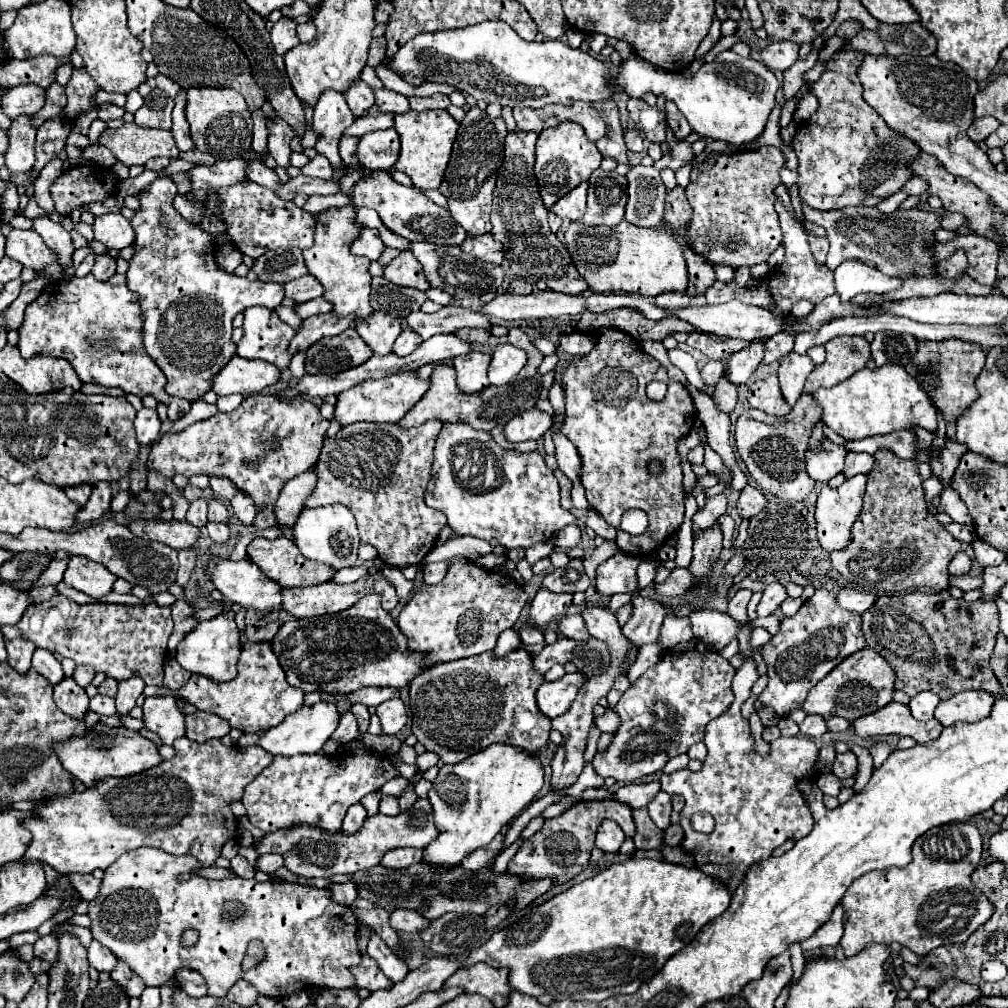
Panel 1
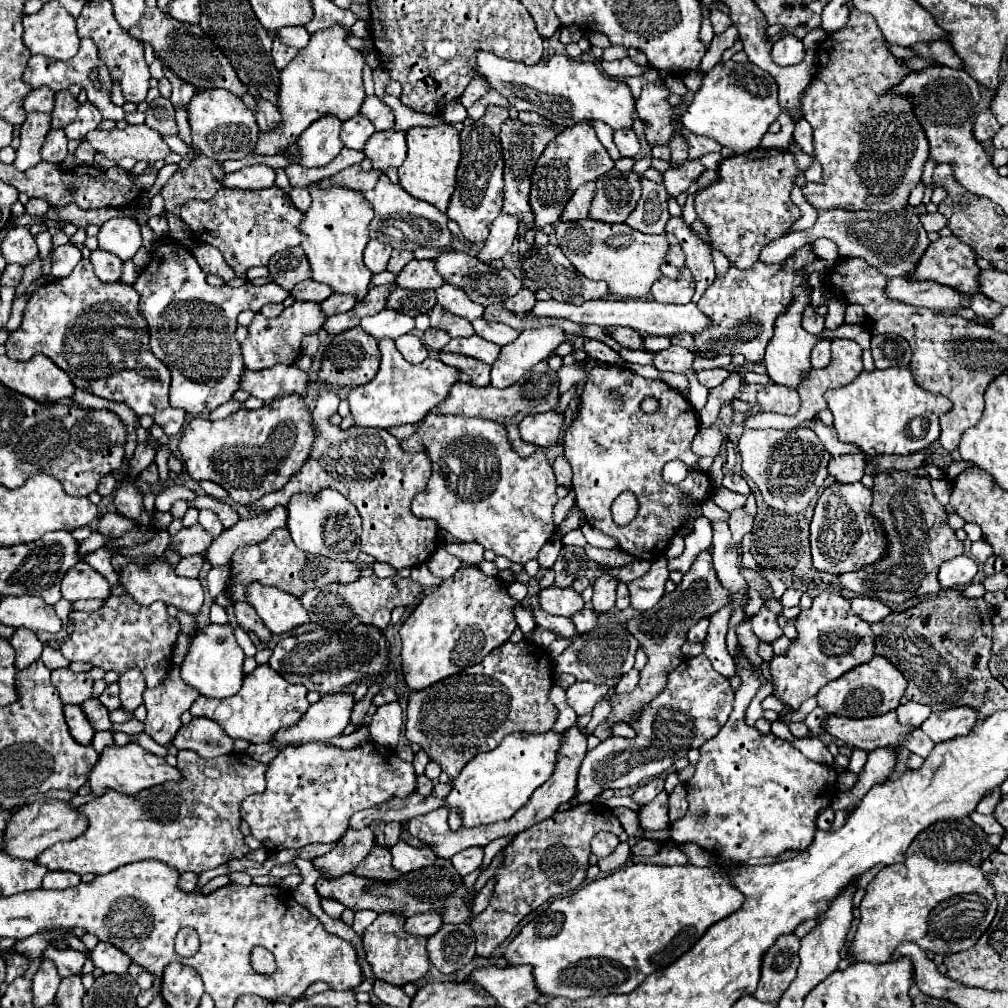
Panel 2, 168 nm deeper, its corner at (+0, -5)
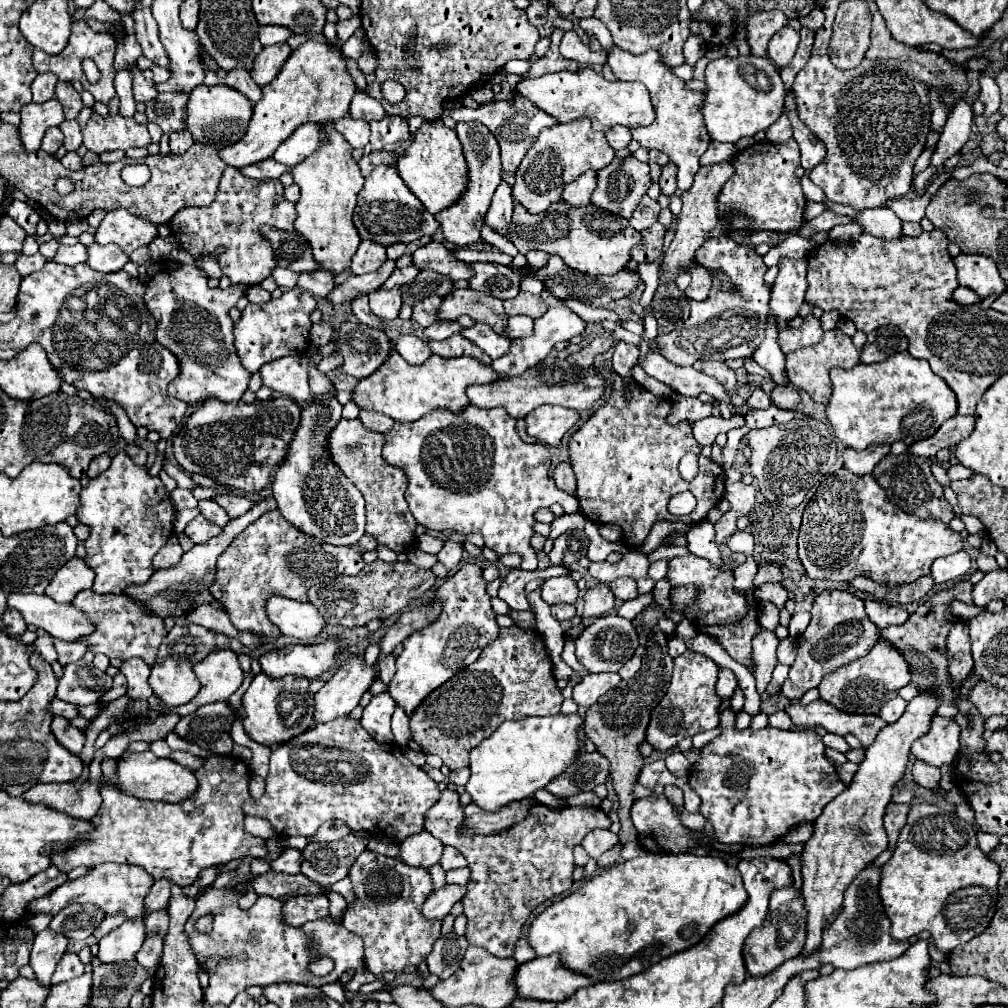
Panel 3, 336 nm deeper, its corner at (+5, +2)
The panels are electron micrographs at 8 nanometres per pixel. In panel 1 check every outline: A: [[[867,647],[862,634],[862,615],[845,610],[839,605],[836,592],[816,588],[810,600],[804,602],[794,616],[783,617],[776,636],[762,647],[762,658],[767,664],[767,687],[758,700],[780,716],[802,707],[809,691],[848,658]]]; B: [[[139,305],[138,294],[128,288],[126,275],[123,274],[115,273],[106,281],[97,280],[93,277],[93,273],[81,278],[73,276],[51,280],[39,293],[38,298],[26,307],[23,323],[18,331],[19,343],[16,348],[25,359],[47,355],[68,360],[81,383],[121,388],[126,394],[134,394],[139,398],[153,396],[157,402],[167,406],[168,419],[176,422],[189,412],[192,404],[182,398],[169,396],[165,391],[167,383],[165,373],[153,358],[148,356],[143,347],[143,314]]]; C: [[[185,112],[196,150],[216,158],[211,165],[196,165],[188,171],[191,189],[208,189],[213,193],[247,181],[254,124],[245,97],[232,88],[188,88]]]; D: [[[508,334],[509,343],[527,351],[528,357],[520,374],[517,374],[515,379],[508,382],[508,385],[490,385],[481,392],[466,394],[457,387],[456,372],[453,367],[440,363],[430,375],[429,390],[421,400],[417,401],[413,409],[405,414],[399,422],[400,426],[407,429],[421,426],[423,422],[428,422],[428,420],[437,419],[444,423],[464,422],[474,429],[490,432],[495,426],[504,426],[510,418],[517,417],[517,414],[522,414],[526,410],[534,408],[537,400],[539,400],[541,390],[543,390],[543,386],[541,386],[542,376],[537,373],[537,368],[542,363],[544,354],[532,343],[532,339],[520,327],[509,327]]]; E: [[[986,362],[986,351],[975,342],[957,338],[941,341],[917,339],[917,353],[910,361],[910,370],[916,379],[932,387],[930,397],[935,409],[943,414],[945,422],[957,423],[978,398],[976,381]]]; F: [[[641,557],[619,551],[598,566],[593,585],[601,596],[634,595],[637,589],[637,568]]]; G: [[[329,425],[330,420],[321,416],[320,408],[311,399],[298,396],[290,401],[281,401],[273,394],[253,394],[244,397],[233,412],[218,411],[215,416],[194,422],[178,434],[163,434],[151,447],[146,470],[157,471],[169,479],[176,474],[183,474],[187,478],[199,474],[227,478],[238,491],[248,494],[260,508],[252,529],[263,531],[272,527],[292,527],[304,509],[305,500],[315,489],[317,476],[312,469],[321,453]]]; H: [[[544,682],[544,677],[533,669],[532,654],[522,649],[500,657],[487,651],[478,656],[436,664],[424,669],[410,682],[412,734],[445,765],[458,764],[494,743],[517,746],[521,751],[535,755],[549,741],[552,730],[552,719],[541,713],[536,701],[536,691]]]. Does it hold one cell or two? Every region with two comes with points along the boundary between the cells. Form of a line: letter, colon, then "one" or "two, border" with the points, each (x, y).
A: one
B: one
C: two, border (249, 158), (234, 157), (216, 160)
D: one
E: one
F: one
G: two, border (311, 469), (297, 474), (278, 493), (273, 504), (277, 526)
H: one

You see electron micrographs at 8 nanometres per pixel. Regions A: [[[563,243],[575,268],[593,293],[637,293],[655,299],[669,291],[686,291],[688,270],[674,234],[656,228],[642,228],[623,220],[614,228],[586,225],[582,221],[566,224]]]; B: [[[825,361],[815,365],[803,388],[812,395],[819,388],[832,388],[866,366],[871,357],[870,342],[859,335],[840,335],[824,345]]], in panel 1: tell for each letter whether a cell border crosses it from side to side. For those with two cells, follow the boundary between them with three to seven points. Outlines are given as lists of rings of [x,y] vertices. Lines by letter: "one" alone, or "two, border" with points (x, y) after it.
A: one
B: one

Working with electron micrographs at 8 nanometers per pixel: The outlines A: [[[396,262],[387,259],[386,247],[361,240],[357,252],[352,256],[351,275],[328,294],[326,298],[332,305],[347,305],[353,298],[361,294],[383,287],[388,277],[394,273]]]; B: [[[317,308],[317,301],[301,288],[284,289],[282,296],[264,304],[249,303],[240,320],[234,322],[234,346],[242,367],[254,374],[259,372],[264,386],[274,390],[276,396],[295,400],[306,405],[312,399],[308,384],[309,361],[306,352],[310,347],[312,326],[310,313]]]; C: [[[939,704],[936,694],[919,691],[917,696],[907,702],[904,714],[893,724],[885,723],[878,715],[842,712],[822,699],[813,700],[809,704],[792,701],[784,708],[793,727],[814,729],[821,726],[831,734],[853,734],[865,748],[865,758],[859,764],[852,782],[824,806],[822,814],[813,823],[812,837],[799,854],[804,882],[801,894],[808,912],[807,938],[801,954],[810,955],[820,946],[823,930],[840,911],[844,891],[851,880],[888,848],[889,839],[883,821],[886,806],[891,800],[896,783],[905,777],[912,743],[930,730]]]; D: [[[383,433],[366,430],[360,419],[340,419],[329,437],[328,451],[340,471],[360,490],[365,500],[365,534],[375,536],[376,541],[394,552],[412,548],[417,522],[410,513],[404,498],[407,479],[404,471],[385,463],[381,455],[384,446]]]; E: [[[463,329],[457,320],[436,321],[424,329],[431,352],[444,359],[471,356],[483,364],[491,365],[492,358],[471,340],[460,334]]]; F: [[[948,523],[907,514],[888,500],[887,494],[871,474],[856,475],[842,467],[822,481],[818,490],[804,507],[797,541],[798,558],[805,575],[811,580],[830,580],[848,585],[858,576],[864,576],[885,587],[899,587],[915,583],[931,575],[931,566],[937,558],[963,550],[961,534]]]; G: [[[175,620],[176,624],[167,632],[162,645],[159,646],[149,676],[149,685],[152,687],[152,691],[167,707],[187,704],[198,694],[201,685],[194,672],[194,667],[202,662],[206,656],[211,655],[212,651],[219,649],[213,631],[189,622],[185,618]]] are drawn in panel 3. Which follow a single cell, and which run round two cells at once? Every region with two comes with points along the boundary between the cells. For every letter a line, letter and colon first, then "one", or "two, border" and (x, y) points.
A: two, border (386, 258), (374, 271), (363, 274), (351, 274)
B: two, border (304, 355), (285, 355), (265, 363), (259, 371)
C: two, border (887, 725), (875, 737), (865, 749)
D: one
E: two, border (459, 333), (453, 333), (444, 339), (430, 339), (427, 341)
F: one
G: one

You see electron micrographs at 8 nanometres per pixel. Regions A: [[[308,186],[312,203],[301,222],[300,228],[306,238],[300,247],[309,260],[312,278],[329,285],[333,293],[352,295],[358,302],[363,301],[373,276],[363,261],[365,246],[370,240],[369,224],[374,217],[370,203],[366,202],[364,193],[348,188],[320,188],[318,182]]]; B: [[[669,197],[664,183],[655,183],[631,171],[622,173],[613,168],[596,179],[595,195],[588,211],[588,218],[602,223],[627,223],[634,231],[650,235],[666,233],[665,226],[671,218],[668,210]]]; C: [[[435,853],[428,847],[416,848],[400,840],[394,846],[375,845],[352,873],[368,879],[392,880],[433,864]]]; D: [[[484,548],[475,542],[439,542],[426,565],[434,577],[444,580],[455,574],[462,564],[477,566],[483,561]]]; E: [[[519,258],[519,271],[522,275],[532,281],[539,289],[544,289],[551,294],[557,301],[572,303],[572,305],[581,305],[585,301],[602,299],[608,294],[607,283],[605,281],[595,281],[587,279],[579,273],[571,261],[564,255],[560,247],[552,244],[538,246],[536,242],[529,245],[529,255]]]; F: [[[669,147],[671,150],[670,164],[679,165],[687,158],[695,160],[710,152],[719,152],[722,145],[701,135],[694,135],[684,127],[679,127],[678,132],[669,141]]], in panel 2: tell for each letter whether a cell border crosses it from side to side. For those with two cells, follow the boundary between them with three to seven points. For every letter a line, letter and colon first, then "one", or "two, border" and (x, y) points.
A: one
B: two, border (640, 176), (638, 180), (640, 194), (632, 211), (625, 220), (626, 222)
C: two, border (390, 846), (391, 866), (400, 873)
D: two, border (443, 542), (443, 546), (462, 563)
E: one
F: two, border (677, 132), (686, 141), (688, 157)

